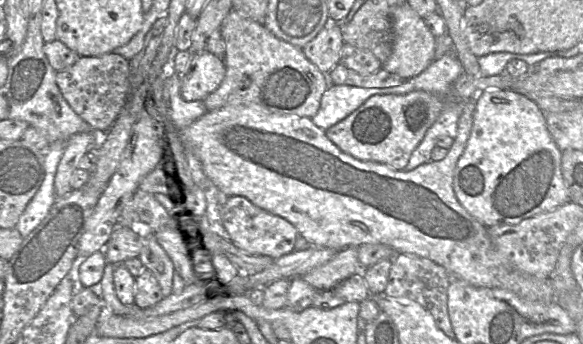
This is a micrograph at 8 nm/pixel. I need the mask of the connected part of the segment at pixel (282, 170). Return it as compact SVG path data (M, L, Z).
M474 99L463 102L463 110L457 122L457 135L453 139L453 144L443 160L436 162L429 161L411 171L395 170L385 164L362 161L352 157L333 144L328 139L326 132L317 127L310 118L296 115L265 113L259 109L253 109L245 105L228 105L218 110L207 111L188 127L182 129L180 133L182 136L182 144L193 150L196 157L200 160L206 176L222 193L226 196L243 196L257 207L286 219L297 229L298 235L303 236L309 243L314 245L314 247L325 247L340 251L347 247L359 247L364 244L384 244L393 248L396 253L416 255L429 259L444 267L452 278L463 280L475 287L507 289L521 298L530 301L555 301L555 290L550 278L537 278L526 275L509 266L503 266L494 260L494 250L488 236L487 228L469 214L461 206L455 196L453 190L453 174L457 161L462 155L470 136L474 109Z

